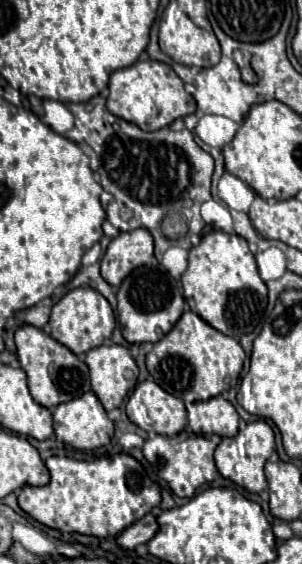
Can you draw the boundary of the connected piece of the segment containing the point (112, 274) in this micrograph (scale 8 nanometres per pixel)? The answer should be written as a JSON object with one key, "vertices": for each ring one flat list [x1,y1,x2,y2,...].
{"vertices":[[136,228,132,232,122,232,110,242,100,262,100,272,110,286,118,288,134,268,148,264,152,258,154,240,150,232,144,228]]}

